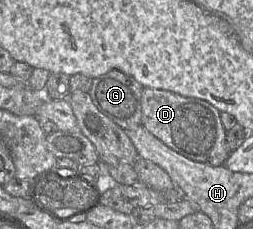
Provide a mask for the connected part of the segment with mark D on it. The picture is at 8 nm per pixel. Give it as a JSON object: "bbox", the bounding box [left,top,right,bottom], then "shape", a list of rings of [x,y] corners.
{"bbox":[141,87,231,166],"shape":[[[144,87],[141,95],[142,125],[171,149],[193,161],[211,166],[225,163],[231,150],[220,111],[208,101],[185,97],[168,90]]]}

